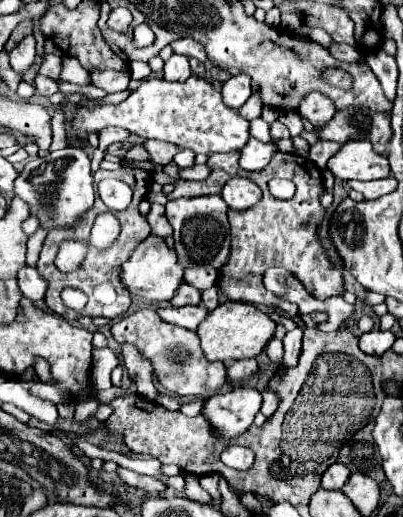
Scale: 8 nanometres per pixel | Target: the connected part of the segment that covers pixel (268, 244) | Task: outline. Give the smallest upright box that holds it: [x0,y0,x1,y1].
[217,151,343,317]

